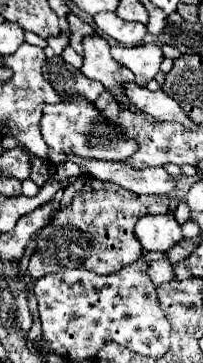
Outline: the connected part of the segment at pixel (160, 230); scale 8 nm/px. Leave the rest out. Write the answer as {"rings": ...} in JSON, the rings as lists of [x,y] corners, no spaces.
{"rings":[[[174,213],[144,215],[136,223],[134,233],[144,251],[168,251],[182,239],[182,225],[176,221]]]}

